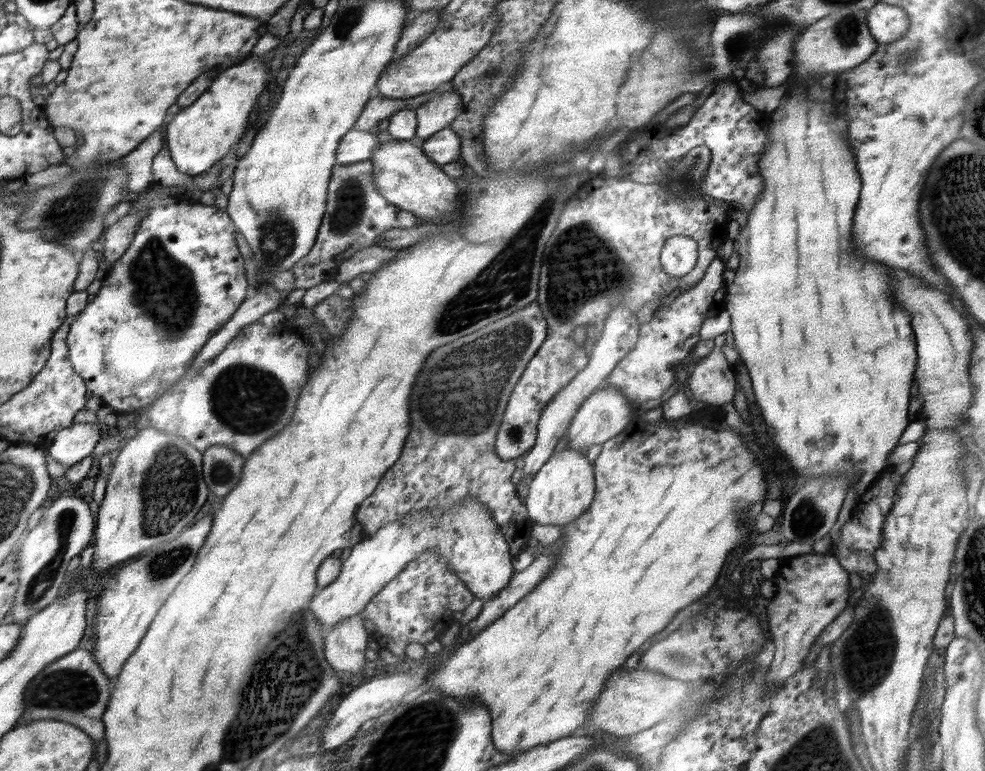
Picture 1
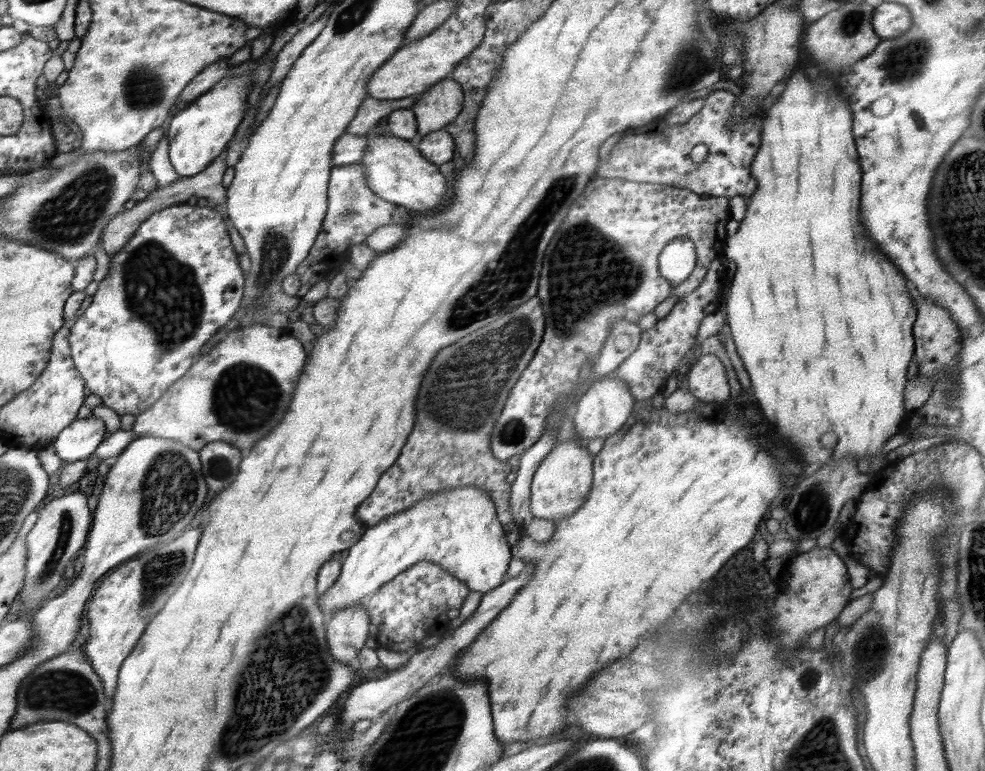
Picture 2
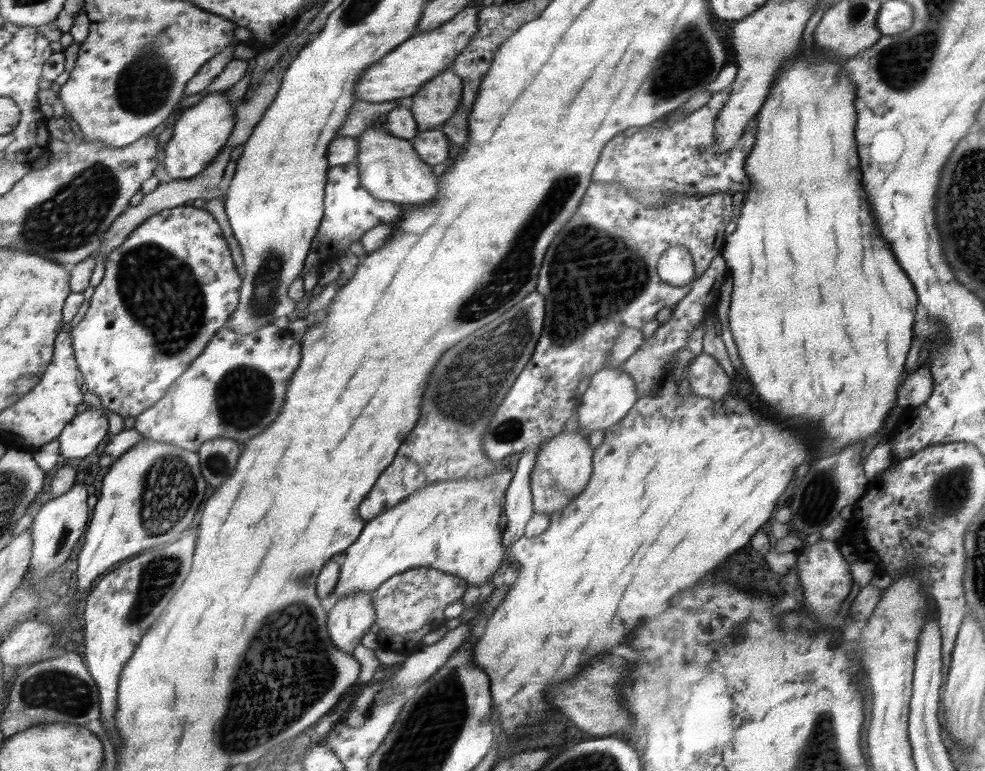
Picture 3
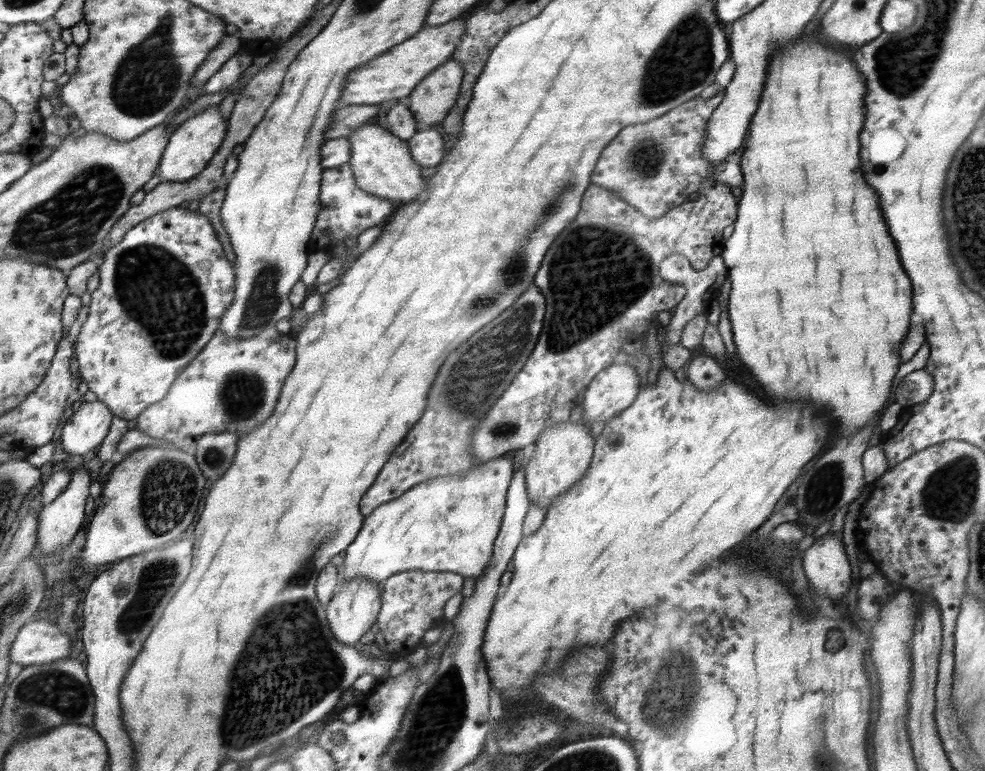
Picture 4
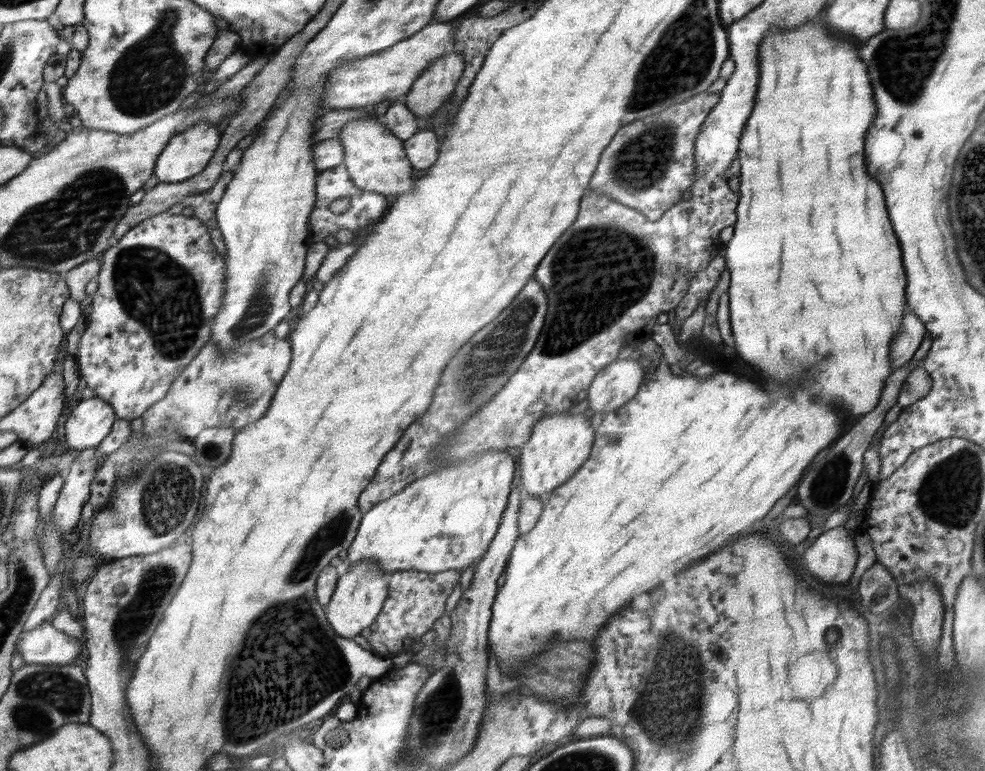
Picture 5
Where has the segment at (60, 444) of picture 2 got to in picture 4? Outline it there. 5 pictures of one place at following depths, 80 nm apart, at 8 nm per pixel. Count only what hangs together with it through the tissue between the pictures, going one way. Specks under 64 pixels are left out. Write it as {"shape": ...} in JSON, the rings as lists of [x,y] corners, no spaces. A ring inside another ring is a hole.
{"shape":[[[99,400],[82,404],[78,411],[74,412],[65,422],[64,430],[62,430],[60,442],[65,454],[73,454],[79,458],[80,455],[101,445],[104,437],[108,434],[114,415],[115,413],[110,407]]]}

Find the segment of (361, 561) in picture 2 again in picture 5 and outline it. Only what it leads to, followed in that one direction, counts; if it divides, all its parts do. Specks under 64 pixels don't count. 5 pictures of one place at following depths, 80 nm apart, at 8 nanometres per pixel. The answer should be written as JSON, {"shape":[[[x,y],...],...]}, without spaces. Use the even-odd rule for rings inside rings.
{"shape":[[[489,450],[480,457],[460,462],[448,463],[444,469],[411,482],[404,491],[379,502],[368,512],[363,513],[355,540],[344,557],[345,566],[357,564],[361,560],[375,560],[379,568],[390,575],[395,571],[418,570],[440,573],[446,570],[464,571],[468,566],[477,566],[493,538],[495,538],[502,512],[507,510],[508,494],[512,492],[516,462],[507,451]]]}

